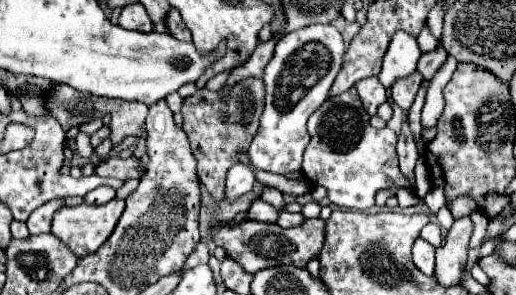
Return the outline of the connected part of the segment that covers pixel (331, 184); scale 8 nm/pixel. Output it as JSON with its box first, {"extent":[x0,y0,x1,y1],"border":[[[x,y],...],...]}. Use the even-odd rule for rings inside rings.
{"extent":[302,87,406,211],"border":[[[354,87],[338,97],[326,99],[316,111],[316,117],[320,121],[312,121],[312,117],[308,119],[308,133],[312,141],[304,151],[302,173],[314,185],[326,187],[330,203],[364,211],[374,205],[374,195],[380,189],[386,189],[388,185],[406,187],[406,179],[398,169],[396,133],[388,127],[374,129],[370,125],[370,115]]]}

